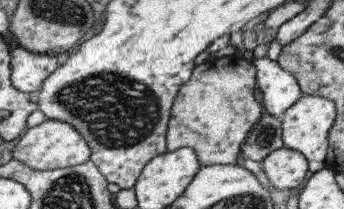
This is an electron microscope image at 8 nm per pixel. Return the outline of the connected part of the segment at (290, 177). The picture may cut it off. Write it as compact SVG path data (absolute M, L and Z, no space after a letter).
M285 147L269 153L262 162L265 177L276 189L298 188L308 171L303 155Z

